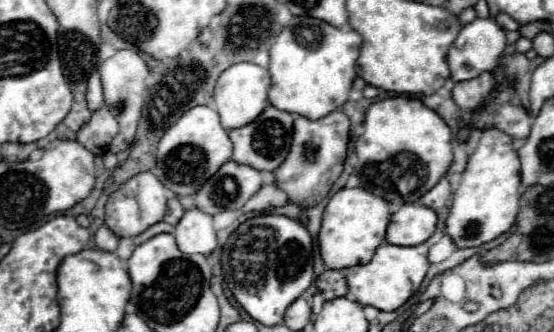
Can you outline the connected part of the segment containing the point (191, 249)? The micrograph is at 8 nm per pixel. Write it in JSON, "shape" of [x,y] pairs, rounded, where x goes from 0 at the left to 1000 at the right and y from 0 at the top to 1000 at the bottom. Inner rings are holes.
{"shape":[[[343,630],[332,642],[332,654],[314,690],[314,714],[329,762],[375,768],[394,738],[383,654],[361,630]]]}

